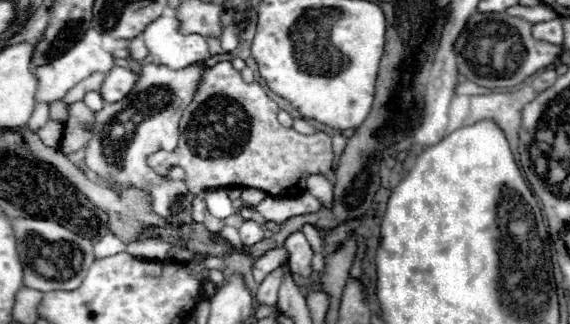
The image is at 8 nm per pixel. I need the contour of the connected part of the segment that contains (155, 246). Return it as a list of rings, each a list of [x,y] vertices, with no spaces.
[[[155,238],[127,244],[127,252],[131,252],[135,258],[143,258],[143,260],[165,260],[167,250],[169,250],[169,244],[155,240]]]

